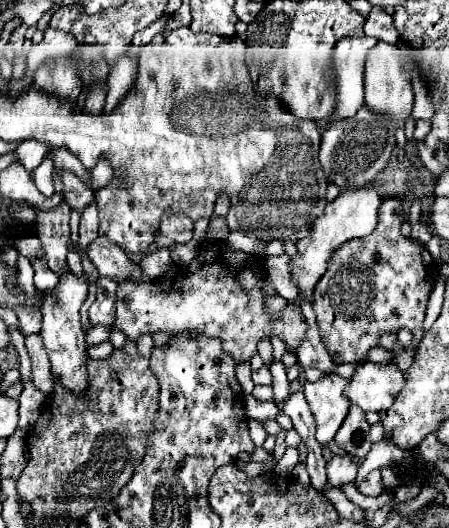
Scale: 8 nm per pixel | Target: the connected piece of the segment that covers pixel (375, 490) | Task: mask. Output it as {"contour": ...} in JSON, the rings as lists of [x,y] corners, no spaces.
{"contour":[[[373,470],[363,482],[357,484],[357,490],[363,492],[365,496],[379,496],[385,492],[383,480],[381,480],[381,470]]]}

